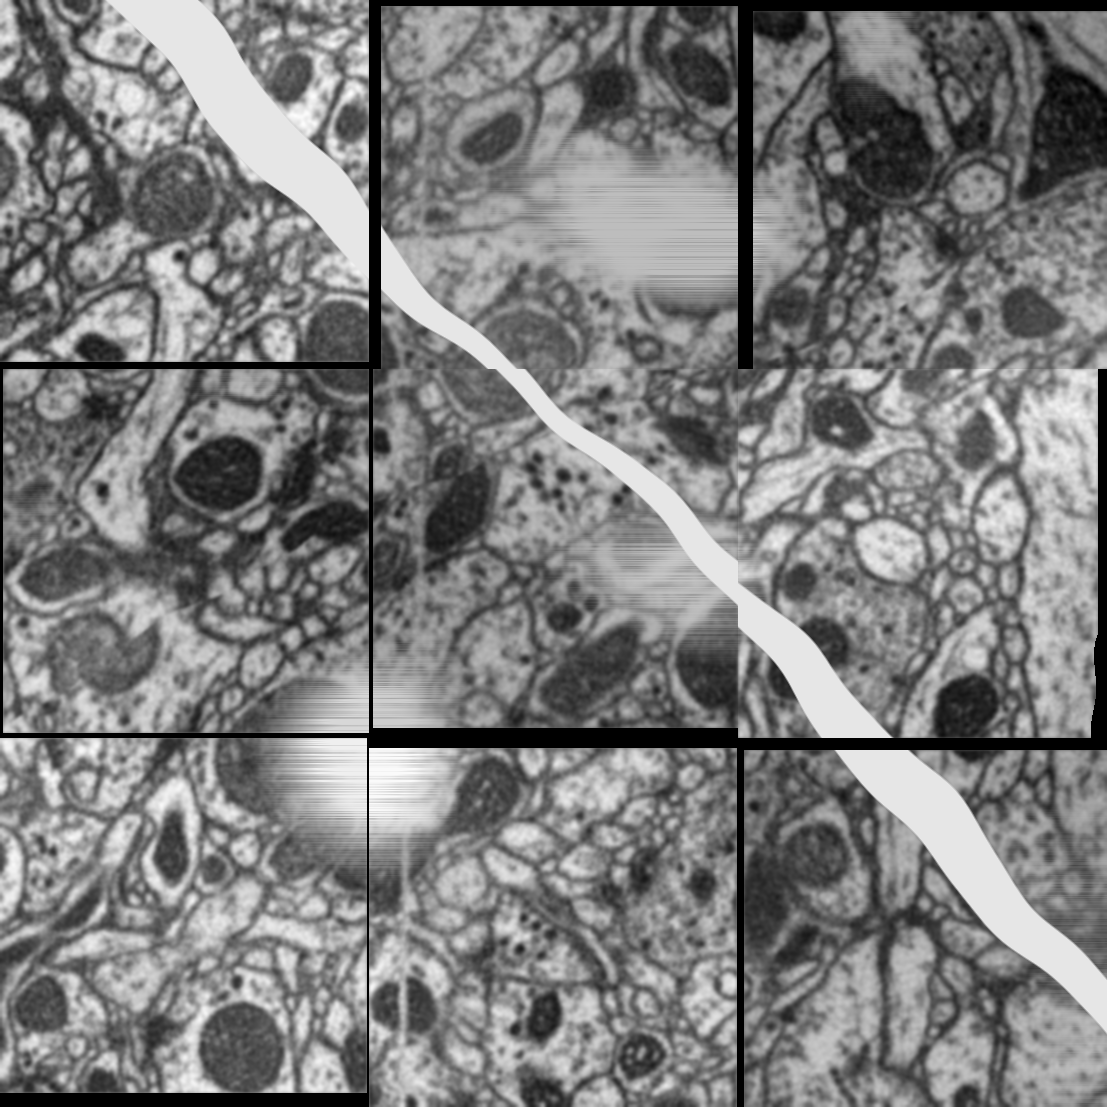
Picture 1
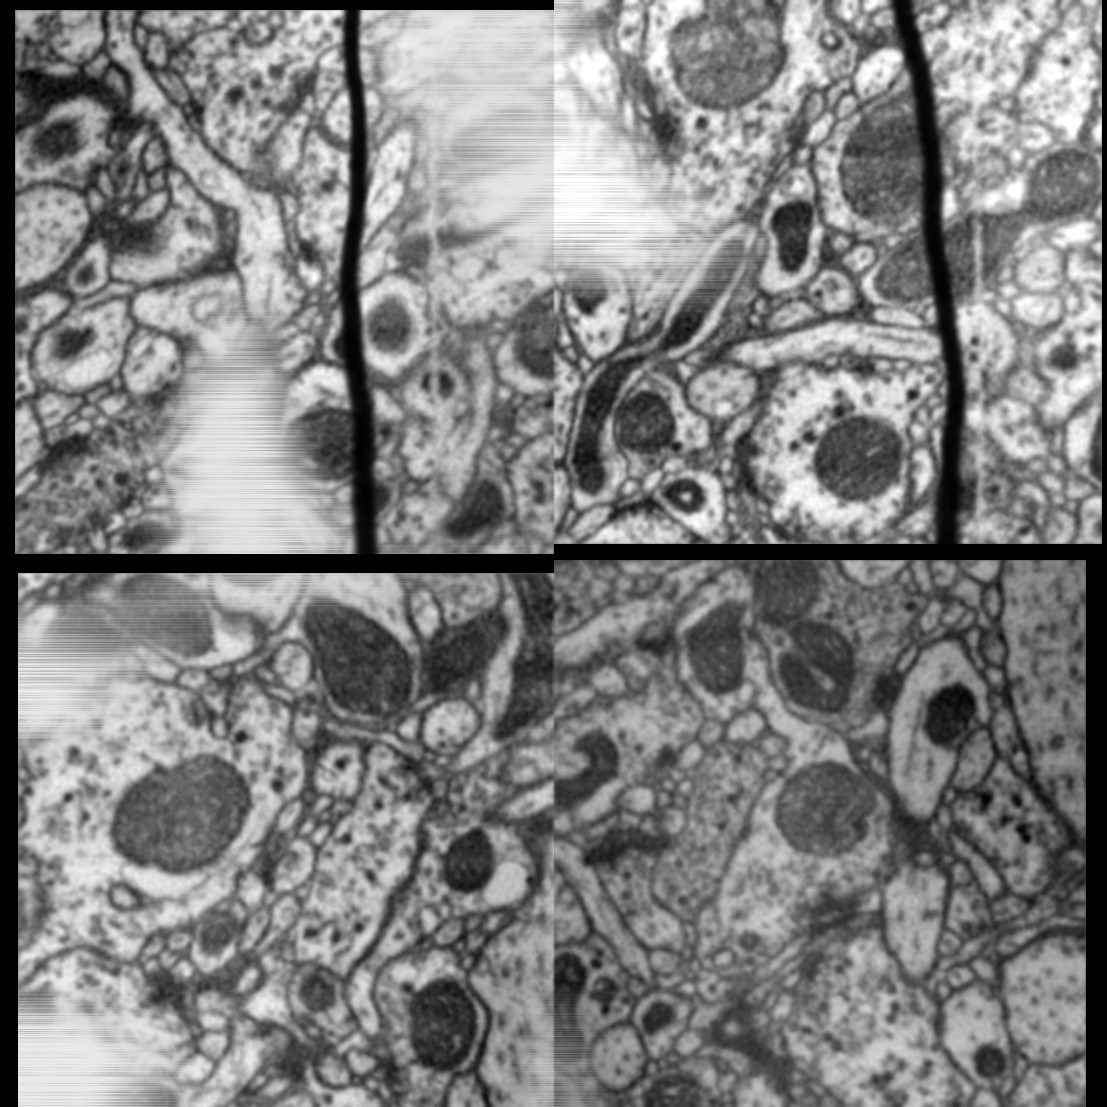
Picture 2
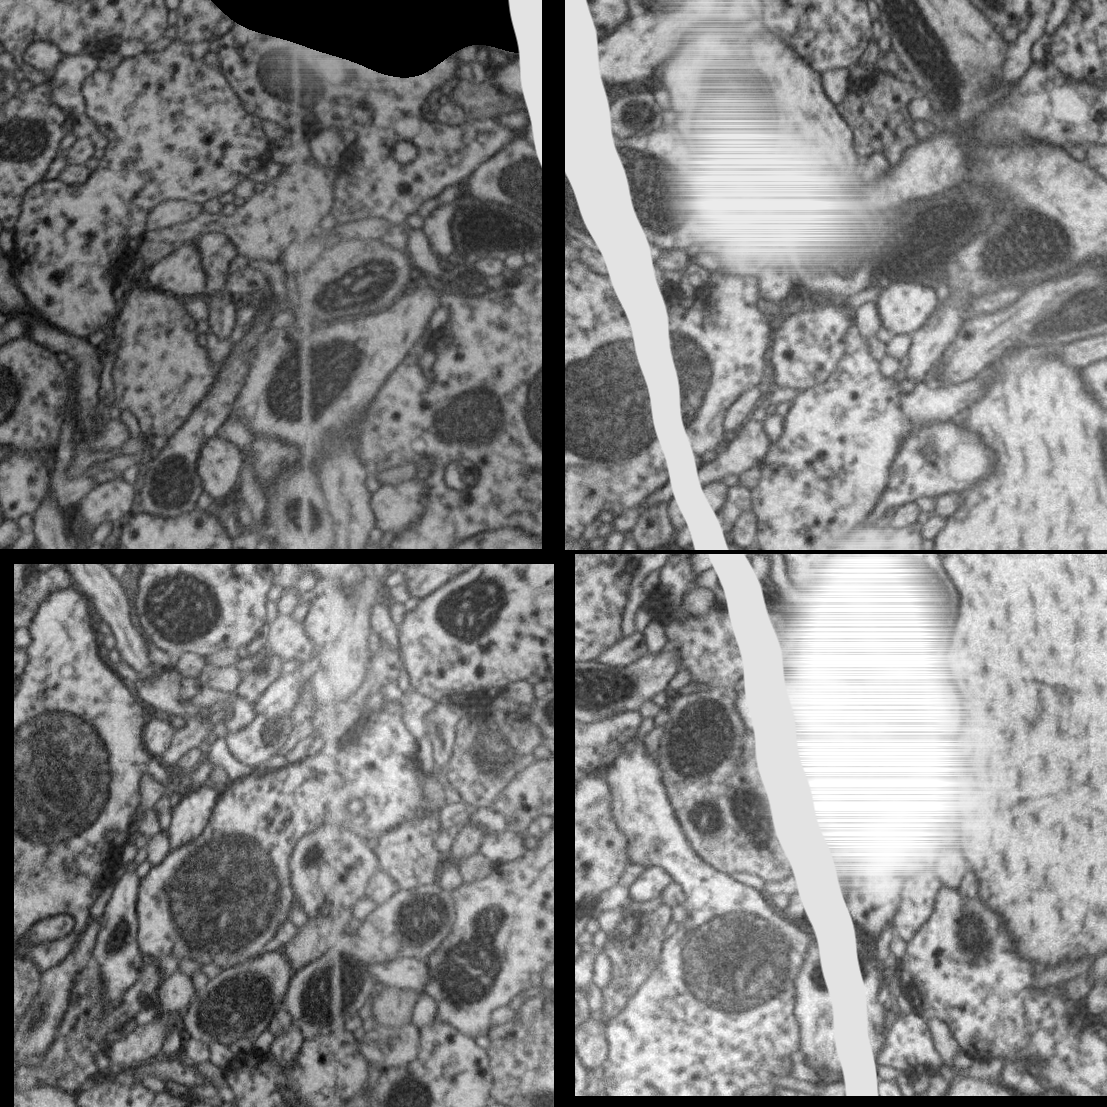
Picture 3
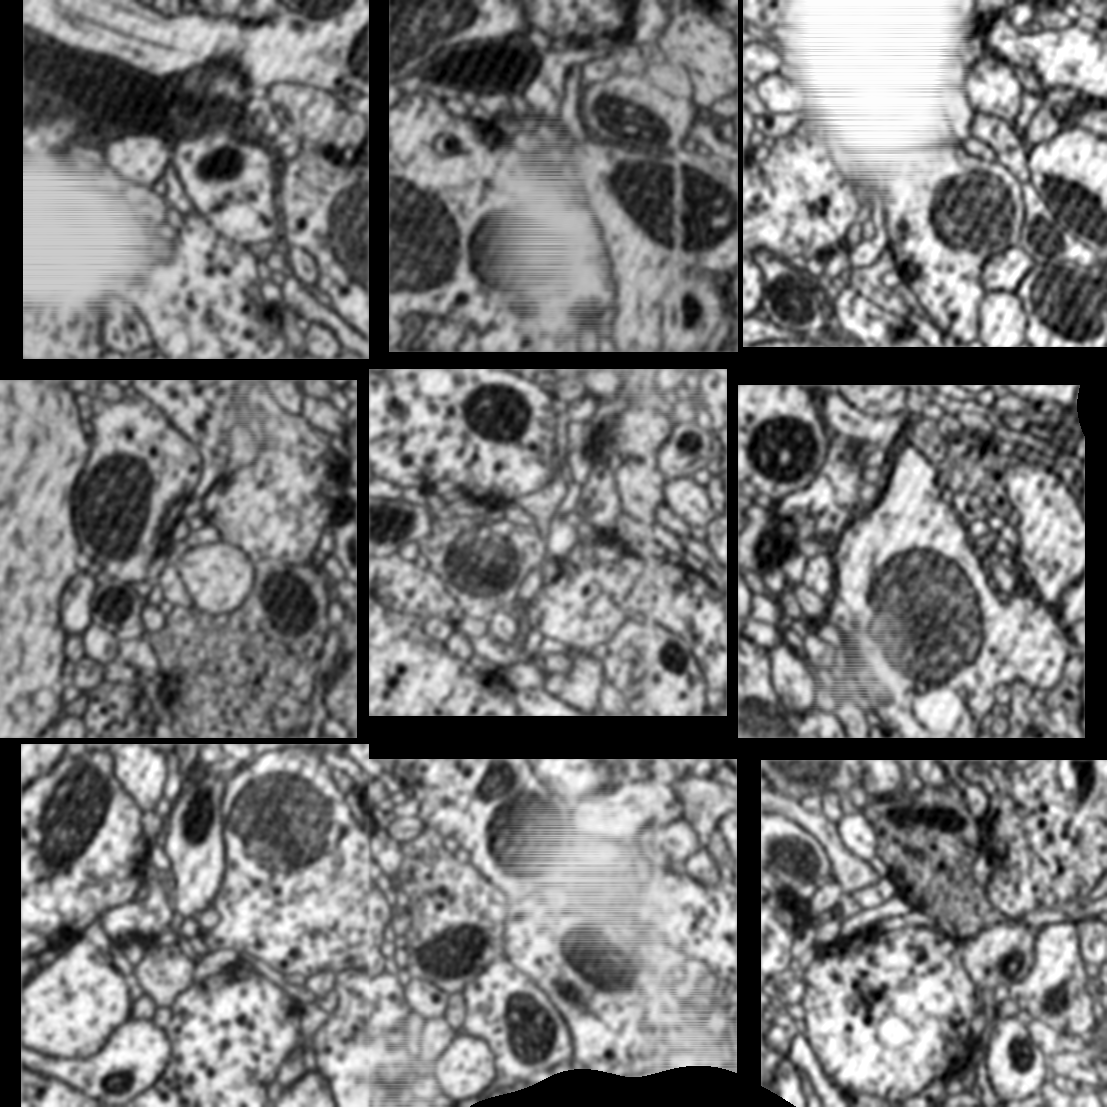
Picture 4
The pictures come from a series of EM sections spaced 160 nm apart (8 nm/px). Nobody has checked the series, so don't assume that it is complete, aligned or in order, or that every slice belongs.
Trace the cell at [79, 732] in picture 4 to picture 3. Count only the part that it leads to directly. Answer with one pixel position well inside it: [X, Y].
[952, 867]

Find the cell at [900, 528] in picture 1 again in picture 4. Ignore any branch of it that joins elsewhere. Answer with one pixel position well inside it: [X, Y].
[217, 577]

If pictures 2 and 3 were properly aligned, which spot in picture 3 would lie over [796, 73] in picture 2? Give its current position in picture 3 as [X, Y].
[117, 808]

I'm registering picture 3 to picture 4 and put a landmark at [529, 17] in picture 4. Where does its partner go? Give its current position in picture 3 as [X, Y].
[446, 188]

